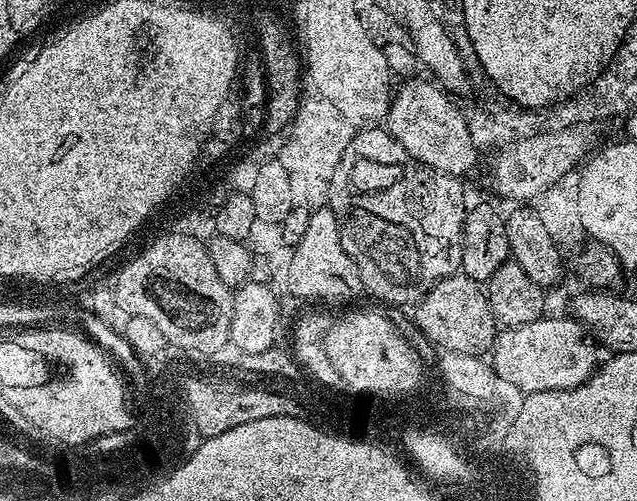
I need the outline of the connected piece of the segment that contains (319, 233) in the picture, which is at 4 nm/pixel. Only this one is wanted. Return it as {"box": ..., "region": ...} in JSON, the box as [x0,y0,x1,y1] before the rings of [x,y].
{"box":[287,207,363,300],"region":[[[316,207],[312,211],[301,242],[293,245],[290,252],[287,284],[293,295],[303,300],[347,300],[350,296],[360,295],[363,283],[353,258],[349,258],[345,246],[341,246],[341,230],[331,207]]]}

